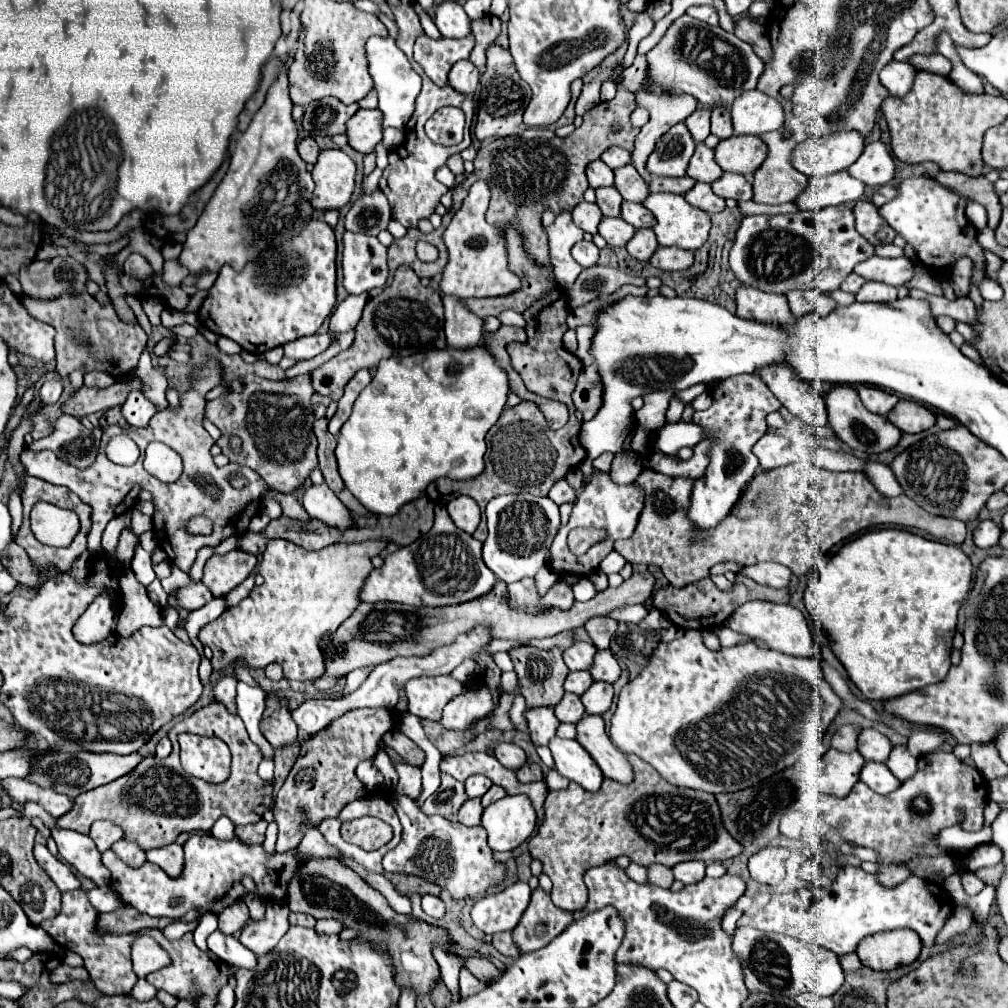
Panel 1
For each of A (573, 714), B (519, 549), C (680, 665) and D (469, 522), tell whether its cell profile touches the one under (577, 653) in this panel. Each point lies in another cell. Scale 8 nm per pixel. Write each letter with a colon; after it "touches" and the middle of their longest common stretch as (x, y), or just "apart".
A: apart
B: apart
C: apart
D: apart

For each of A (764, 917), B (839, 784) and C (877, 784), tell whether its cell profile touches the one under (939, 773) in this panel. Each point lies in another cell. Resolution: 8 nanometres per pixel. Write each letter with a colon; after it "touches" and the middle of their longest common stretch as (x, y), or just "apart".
A: touches (887, 885)
B: touches (850, 790)
C: touches (875, 791)

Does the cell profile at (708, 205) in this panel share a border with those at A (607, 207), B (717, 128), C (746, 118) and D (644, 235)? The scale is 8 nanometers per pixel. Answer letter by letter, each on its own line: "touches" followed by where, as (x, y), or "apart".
A: apart
B: apart
C: apart
D: apart

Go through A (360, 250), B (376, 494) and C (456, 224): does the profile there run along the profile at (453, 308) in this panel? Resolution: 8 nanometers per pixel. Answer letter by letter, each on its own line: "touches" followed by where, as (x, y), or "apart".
A: apart
B: touches (464, 350)
C: touches (451, 295)

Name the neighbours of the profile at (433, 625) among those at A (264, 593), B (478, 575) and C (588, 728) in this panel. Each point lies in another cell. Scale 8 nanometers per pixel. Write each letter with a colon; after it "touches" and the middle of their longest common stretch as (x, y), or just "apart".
A: touches (331, 636)
B: touches (431, 606)
C: apart

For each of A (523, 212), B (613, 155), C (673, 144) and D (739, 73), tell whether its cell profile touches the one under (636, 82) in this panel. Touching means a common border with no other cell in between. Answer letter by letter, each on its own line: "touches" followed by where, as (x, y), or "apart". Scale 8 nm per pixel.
A: touches (625, 89)
B: apart
C: apart
D: touches (646, 72)

